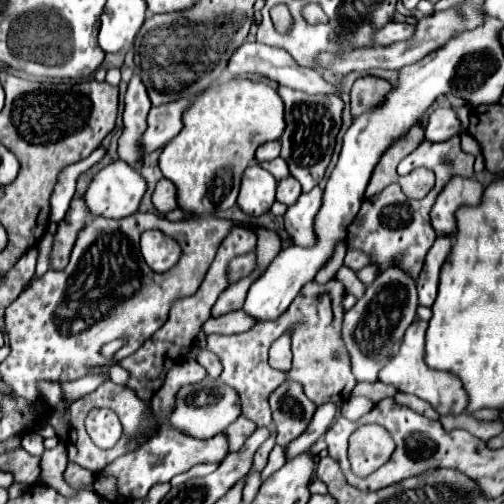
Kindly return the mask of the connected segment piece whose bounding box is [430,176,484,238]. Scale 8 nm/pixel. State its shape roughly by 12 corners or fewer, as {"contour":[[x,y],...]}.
{"contour":[[454,176],[430,212],[438,236],[456,234],[456,210],[478,206],[484,186]]}

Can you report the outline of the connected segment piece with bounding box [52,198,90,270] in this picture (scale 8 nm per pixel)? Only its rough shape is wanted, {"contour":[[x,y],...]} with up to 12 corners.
{"contour":[[84,198],[72,200],[58,224],[52,268],[66,268],[78,232],[90,210]]}

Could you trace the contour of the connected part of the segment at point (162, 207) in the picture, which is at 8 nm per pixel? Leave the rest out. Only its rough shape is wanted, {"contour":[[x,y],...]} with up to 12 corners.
{"contour":[[162,178],[152,202],[160,214],[178,208],[176,186]]}

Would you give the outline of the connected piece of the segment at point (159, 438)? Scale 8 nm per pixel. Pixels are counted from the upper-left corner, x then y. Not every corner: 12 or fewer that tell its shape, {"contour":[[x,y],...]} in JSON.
{"contour":[[162,424],[102,468],[118,494],[144,498],[196,464],[228,454],[224,434],[196,440]]}

